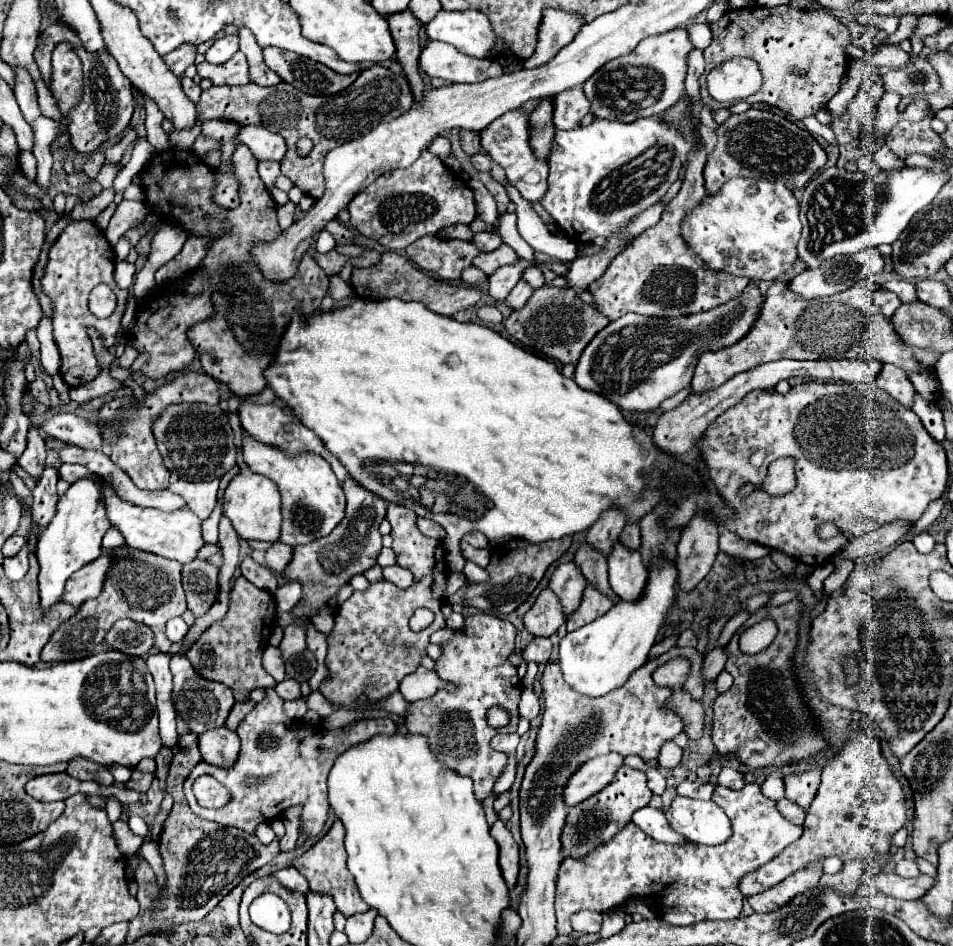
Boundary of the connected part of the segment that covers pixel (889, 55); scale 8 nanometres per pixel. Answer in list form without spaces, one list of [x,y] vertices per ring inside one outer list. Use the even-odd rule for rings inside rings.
[[[882,45],[876,51],[876,65],[880,67],[902,67],[908,61],[908,55],[898,45]]]

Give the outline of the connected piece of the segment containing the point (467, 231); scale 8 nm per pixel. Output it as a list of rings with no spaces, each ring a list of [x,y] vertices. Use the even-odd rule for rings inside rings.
[[[448,225],[448,229],[440,229],[438,237],[442,239],[466,239],[470,241],[474,237],[472,229],[468,225]]]

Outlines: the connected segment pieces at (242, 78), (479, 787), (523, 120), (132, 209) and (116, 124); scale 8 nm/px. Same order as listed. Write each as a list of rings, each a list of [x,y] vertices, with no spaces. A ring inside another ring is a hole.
[[[242,51],[234,53],[234,57],[222,65],[212,65],[208,61],[196,65],[198,75],[202,79],[210,79],[212,85],[248,85],[248,61]]]
[[[476,613],[468,615],[464,621],[464,627],[454,633],[454,639],[444,645],[444,655],[436,661],[436,673],[442,681],[454,681],[458,685],[456,693],[448,693],[446,689],[440,689],[434,697],[416,701],[408,707],[406,713],[406,725],[408,733],[422,733],[430,741],[432,753],[444,761],[450,769],[454,769],[460,775],[468,775],[474,781],[474,793],[478,801],[484,801],[494,793],[494,783],[502,775],[504,767],[508,765],[508,755],[498,753],[490,747],[490,739],[496,733],[512,733],[518,727],[518,701],[522,693],[522,683],[516,675],[516,667],[510,665],[508,655],[514,651],[514,639],[516,639],[516,627],[510,621],[504,621],[494,615],[486,613]],[[490,707],[502,707],[504,711],[510,713],[510,723],[506,727],[490,727],[486,721],[486,713]]]
[[[522,107],[510,109],[500,119],[492,121],[488,129],[480,131],[480,145],[490,153],[490,157],[506,171],[506,177],[510,183],[522,193],[526,201],[540,201],[546,191],[546,177],[548,177],[548,163],[540,161],[530,147],[530,135],[528,135],[528,117],[530,111],[524,111]]]
[[[122,201],[112,219],[110,219],[110,225],[108,229],[104,231],[104,237],[108,239],[110,245],[116,245],[116,241],[136,223],[136,221],[142,221],[144,217],[148,215],[148,207],[140,201]]]
[[[58,19],[52,25],[48,25],[48,29],[42,31],[42,37],[48,45],[38,47],[34,51],[34,59],[40,67],[44,81],[50,79],[50,53],[52,53],[56,43],[70,41],[76,47],[78,57],[82,59],[84,97],[82,97],[82,105],[74,107],[74,111],[68,115],[68,119],[70,119],[68,133],[70,133],[70,139],[72,139],[72,147],[80,153],[88,153],[88,151],[100,149],[106,141],[120,137],[130,123],[130,117],[132,117],[132,111],[134,111],[134,95],[132,95],[132,83],[128,81],[128,77],[124,77],[120,73],[116,59],[110,53],[88,53],[80,45],[80,37],[76,37],[76,33],[72,33],[72,29],[68,29],[68,25],[64,25]],[[46,49],[48,49],[48,53],[46,53]]]

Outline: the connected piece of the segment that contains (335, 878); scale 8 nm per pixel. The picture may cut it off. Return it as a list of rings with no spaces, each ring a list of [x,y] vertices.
[[[334,821],[334,825],[330,827],[330,831],[316,841],[304,855],[300,855],[294,863],[292,863],[306,879],[310,885],[310,891],[314,893],[330,893],[336,907],[346,915],[354,915],[354,913],[364,913],[370,907],[364,903],[364,899],[360,897],[354,877],[350,875],[350,871],[346,869],[346,851],[344,851],[344,827],[340,821]]]

